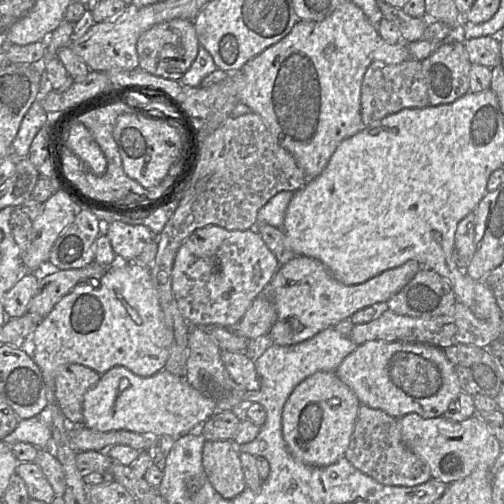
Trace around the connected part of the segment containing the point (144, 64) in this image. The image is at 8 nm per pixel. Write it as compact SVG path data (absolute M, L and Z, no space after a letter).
M174 18L152 26L137 41L139 68L156 76L180 81L197 57L200 43L193 21Z

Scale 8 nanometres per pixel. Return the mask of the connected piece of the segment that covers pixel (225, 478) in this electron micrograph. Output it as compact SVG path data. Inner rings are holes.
M206 440L202 461L215 490L224 498L232 499L247 487L240 452L233 440Z

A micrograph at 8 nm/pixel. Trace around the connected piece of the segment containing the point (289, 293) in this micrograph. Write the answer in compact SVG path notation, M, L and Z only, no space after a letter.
M297 256L280 265L269 283L269 296L276 307L277 320L264 339L264 345L269 342L279 346L298 344L326 328L334 327L361 309L368 306L381 307L422 269L424 267L418 261L409 260L364 283L345 285L338 281L319 260L308 256Z

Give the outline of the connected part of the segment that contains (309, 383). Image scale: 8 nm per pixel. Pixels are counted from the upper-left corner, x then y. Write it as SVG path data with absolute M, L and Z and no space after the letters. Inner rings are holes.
M316 372L298 384L282 414L283 438L291 454L301 462L325 467L344 457L361 406L354 392L335 372Z

